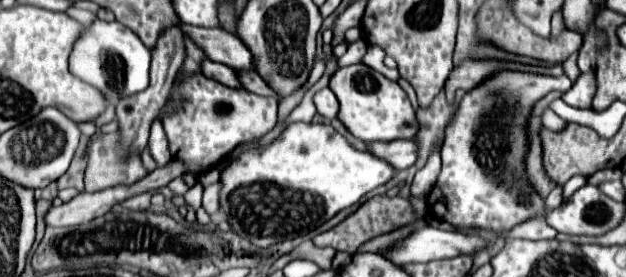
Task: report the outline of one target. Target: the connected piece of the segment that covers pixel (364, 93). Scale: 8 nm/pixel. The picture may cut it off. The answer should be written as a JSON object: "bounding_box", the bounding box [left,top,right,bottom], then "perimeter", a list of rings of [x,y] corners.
{"bounding_box":[330,63,420,143],"perimeter":[[[364,63],[338,69],[330,79],[330,89],[334,89],[340,101],[338,119],[354,137],[362,139],[364,143],[414,139],[418,135],[420,123],[406,91],[396,81],[386,79],[382,73],[366,67]]]}

